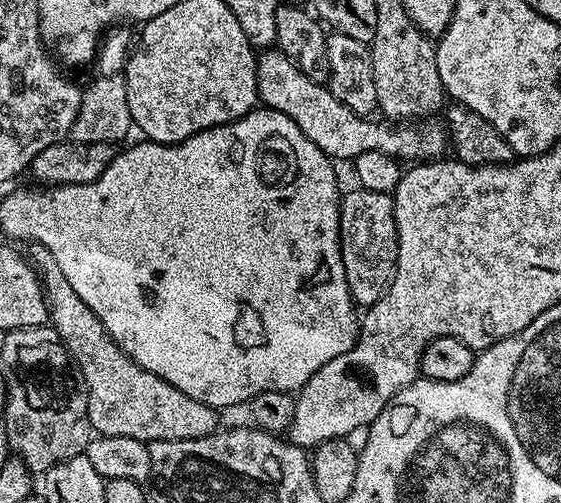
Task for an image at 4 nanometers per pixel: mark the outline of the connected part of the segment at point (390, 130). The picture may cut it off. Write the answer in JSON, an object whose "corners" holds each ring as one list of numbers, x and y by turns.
{"corners":[[276,47,266,48,257,58,257,96,264,108,287,115,287,119,291,119,291,123,295,123,295,127,330,159,352,159,363,155,363,151,383,151,401,163,424,163,440,158,444,154,441,152,447,149,447,129,442,122,440,125,440,120,380,125,376,119,351,111,322,82,303,75,296,63]]}

